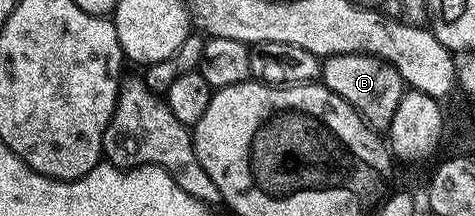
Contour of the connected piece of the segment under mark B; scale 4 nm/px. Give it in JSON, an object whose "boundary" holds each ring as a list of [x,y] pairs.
{"boundary":[[[339,53],[323,58],[320,77],[327,89],[346,99],[346,103],[350,103],[350,107],[358,111],[362,120],[377,131],[388,130],[394,119],[394,111],[398,111],[398,103],[406,92],[402,75],[393,65],[366,53]]]}

